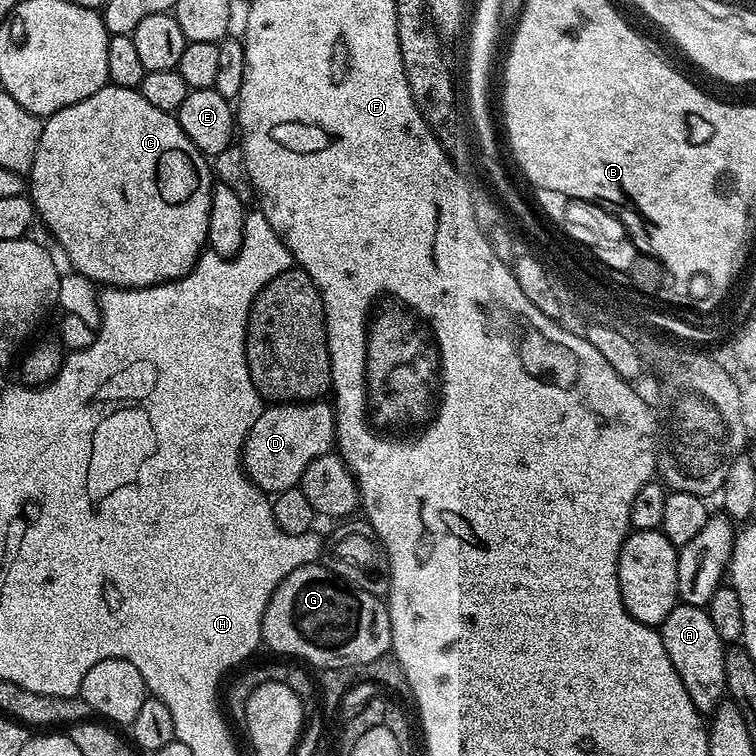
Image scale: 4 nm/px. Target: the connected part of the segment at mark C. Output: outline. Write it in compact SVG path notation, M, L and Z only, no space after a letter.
M109 83L100 88L90 98L82 98L82 102L74 102L43 121L42 138L38 142L38 154L34 158L34 166L30 173L30 199L35 215L44 219L52 236L64 247L68 260L75 271L80 272L87 280L100 286L113 288L148 288L152 284L175 282L186 275L205 251L208 243L208 223L210 222L210 206L212 205L212 189L214 173L209 157L186 138L182 126L171 112L158 110L158 106L150 106L146 98L142 98L139 90L119 88Z

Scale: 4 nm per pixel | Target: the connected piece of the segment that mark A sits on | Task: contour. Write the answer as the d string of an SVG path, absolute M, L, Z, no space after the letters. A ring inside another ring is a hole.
M677 603L664 623L659 625L658 631L662 646L666 646L666 654L670 654L670 662L674 662L674 670L678 670L678 678L682 678L682 686L686 686L686 694L690 694L690 702L694 702L697 712L715 712L728 691L724 661L726 645L718 638L718 630L714 630L707 607Z

